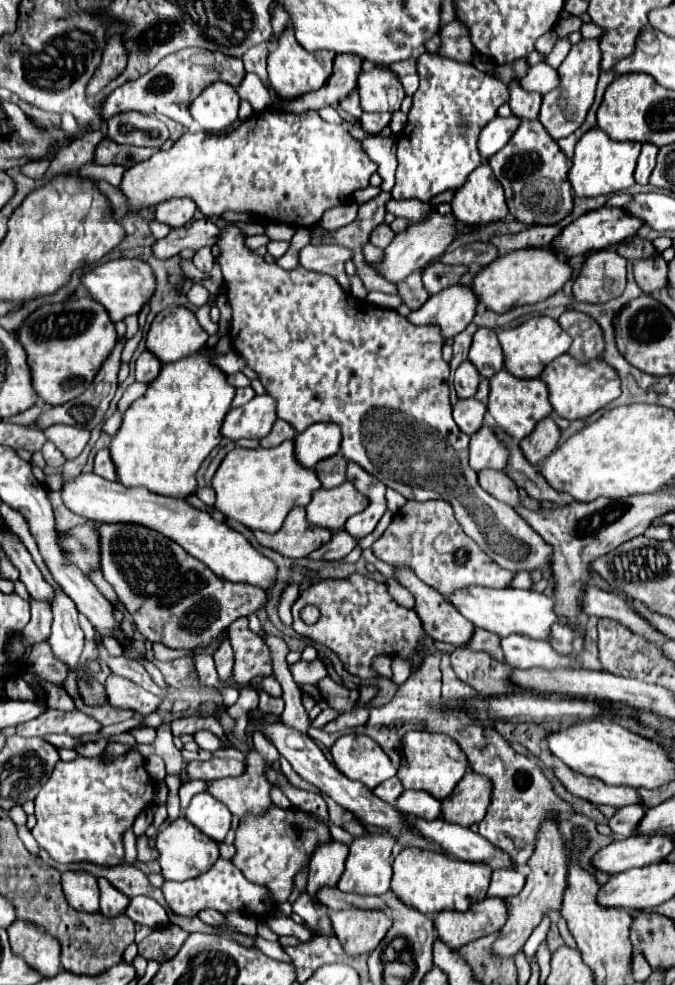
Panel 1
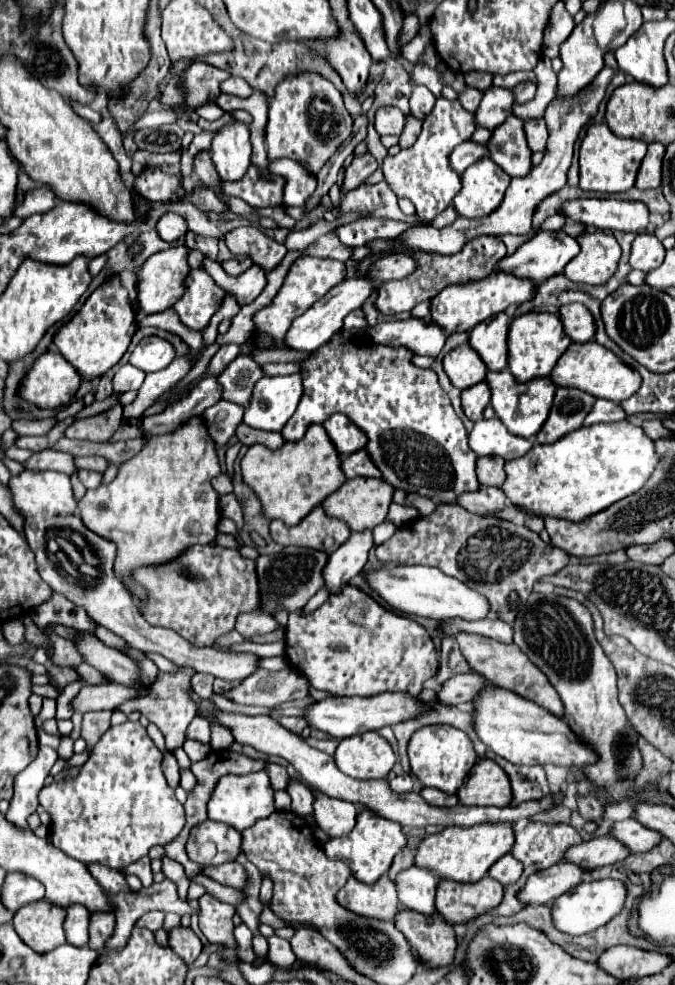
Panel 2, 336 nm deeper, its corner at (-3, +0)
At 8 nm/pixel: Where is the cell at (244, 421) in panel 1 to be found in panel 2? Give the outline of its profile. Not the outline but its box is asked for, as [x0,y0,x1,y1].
[243,376,303,432]

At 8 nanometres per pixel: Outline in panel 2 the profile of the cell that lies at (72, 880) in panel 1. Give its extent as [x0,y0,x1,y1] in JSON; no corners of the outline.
[65,906,89,946]

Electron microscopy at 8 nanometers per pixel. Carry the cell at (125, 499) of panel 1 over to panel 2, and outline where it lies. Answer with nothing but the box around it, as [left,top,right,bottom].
[9,470,259,682]

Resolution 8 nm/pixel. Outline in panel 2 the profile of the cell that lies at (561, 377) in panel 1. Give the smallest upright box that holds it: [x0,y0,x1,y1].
[551,340,641,402]

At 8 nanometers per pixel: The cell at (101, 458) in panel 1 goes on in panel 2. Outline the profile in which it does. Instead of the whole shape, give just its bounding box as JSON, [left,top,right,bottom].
[79,470,103,488]

